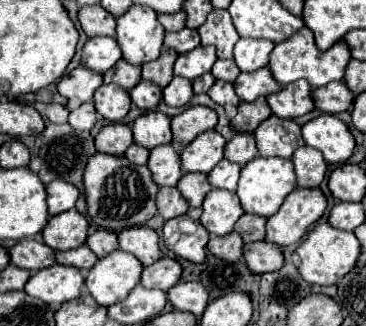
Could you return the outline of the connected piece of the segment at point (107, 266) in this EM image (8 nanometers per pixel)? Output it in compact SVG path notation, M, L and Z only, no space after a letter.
M115 250L97 260L85 278L85 286L93 300L101 306L117 304L139 284L141 262L133 254Z

